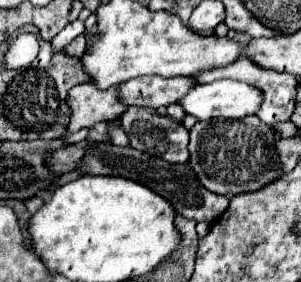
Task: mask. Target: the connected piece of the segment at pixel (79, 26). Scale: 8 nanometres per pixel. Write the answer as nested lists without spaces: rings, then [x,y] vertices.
[[[76,20],[76,22],[68,24],[68,26],[66,26],[66,28],[52,40],[52,46],[58,48],[58,50],[62,50],[70,40],[74,40],[74,38],[80,36],[80,34],[84,34],[84,22]]]

